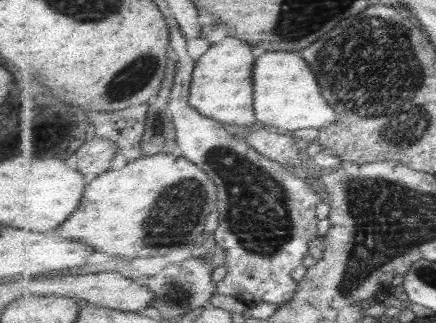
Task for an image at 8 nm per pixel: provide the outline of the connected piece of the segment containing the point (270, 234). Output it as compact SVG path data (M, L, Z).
M171 28L172 30L172 50L173 63L177 66L175 68L175 81L173 82L173 89L171 90L171 96L168 104L169 115L171 116L172 124L174 124L174 130L176 130L176 142L180 148L180 154L184 155L186 158L191 159L192 162L201 166L204 171L207 172L208 177L212 179L219 189L219 204L217 206L220 218L220 228L217 228L211 235L215 242L226 252L225 264L228 267L226 276L217 282L217 293L224 296L232 296L241 299L247 306L256 305L260 302L266 302L270 304L278 304L288 302L292 300L295 296L295 292L299 288L299 282L296 282L292 278L292 270L296 266L300 266L304 258L308 255L308 244L315 239L320 238L318 236L318 222L320 220L316 217L316 208L318 204L322 202L320 195L316 193L316 190L310 186L310 178L301 172L292 172L292 168L276 161L275 159L268 158L256 151L254 147L250 146L245 140L236 140L228 134L226 127L222 123L208 119L206 116L200 114L196 108L192 107L190 96L191 96L191 82L192 82L192 70L194 70L194 64L196 62L190 58L188 50L186 50L186 36L182 34L180 28Z

